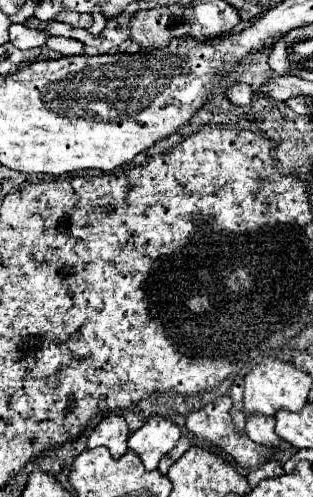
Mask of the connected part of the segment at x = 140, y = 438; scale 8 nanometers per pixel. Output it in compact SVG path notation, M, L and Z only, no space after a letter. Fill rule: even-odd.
M152 416L142 428L130 434L128 448L138 454L144 468L150 472L156 470L158 462L178 444L180 436L182 434L174 422Z

